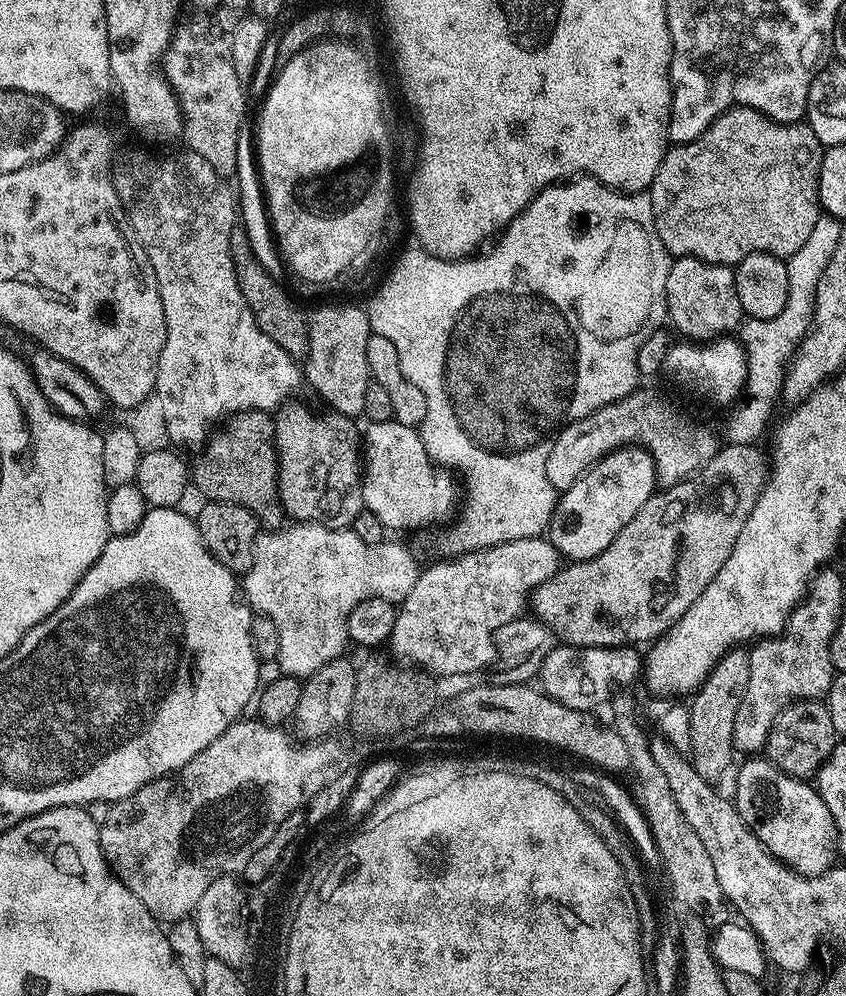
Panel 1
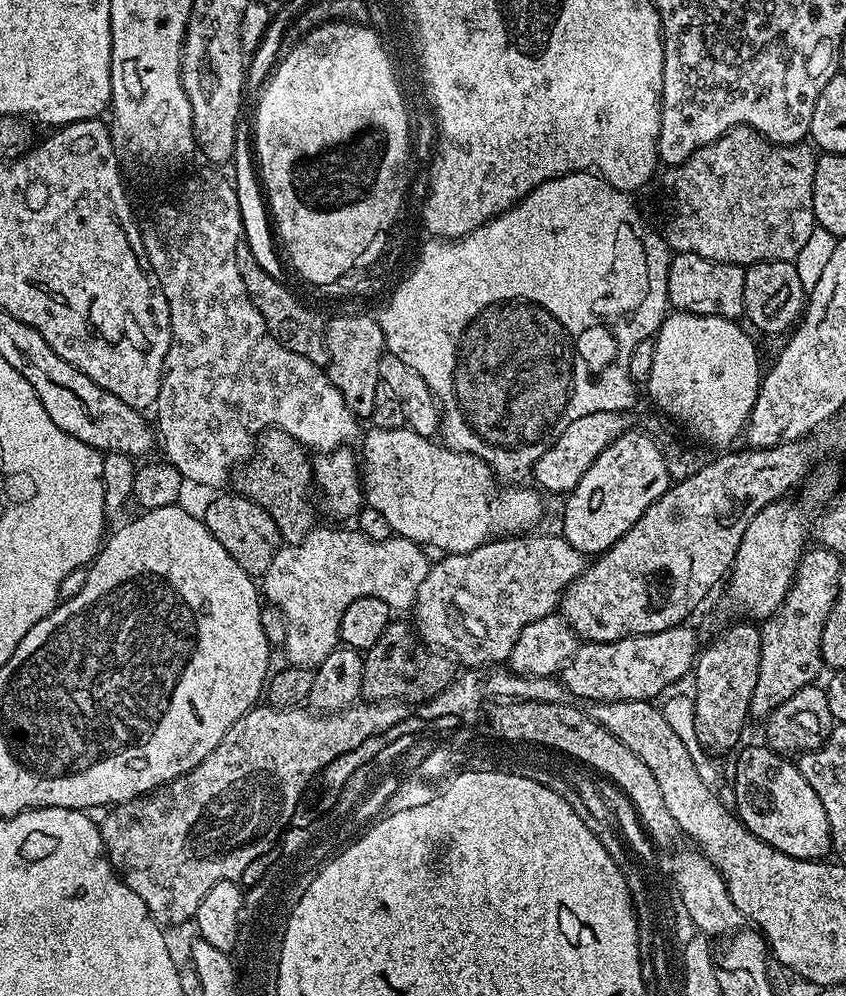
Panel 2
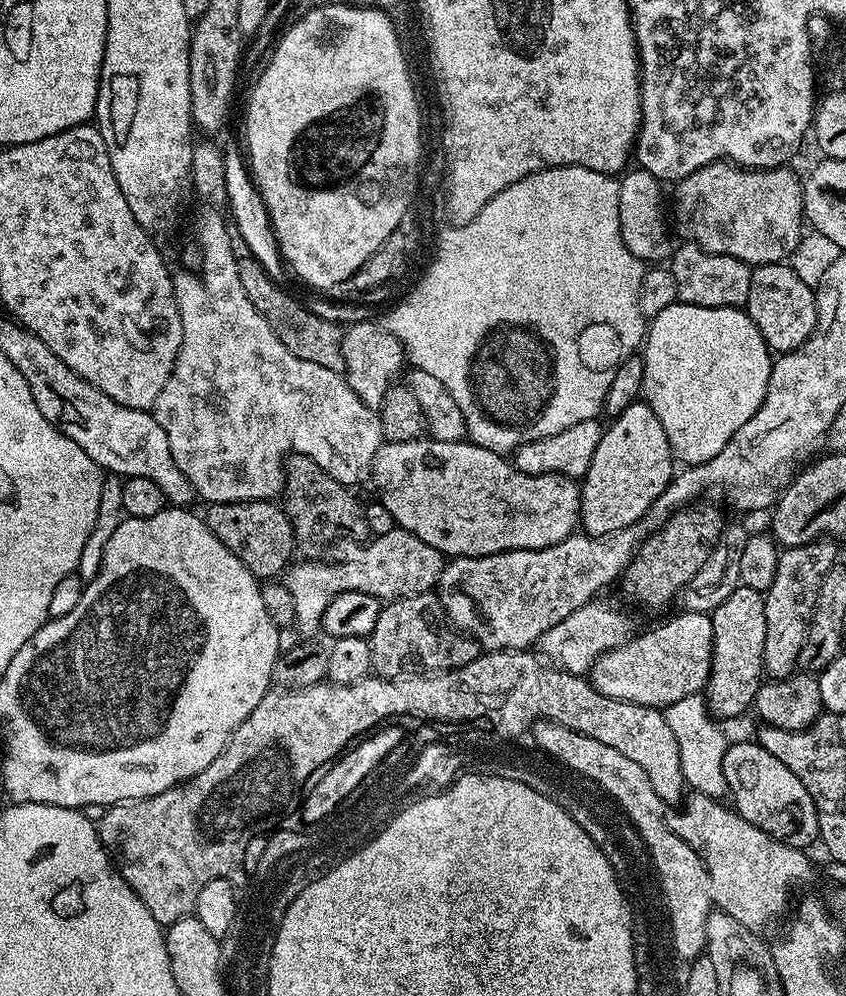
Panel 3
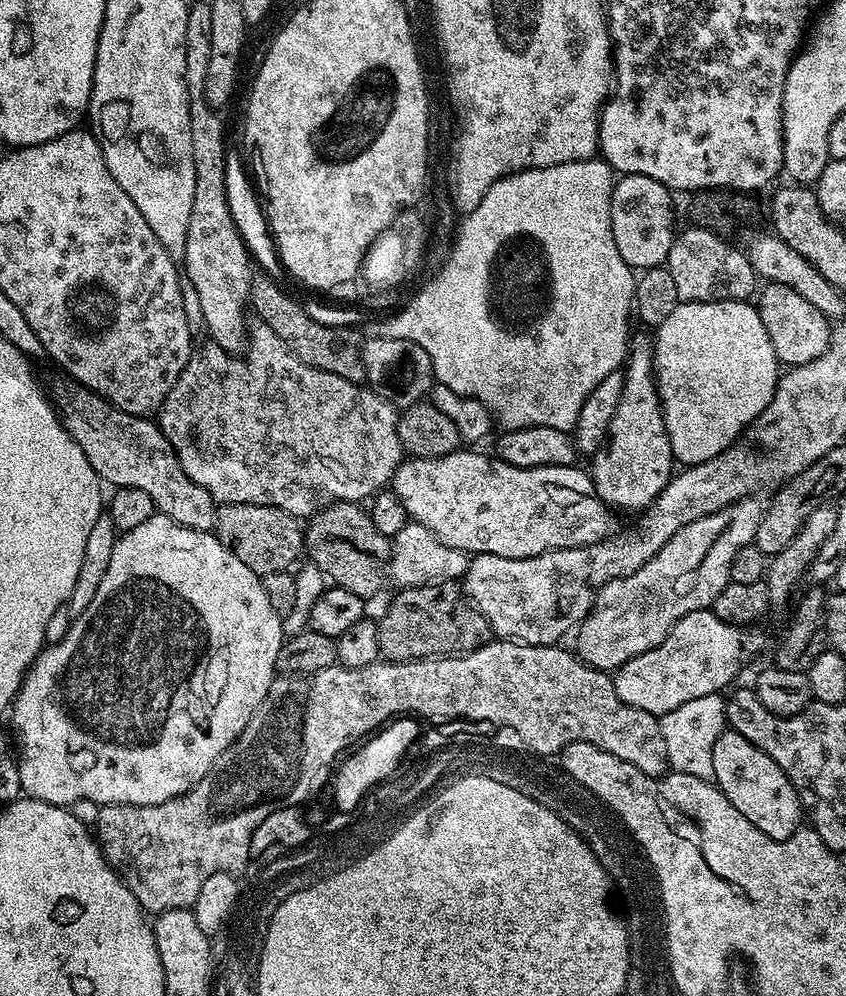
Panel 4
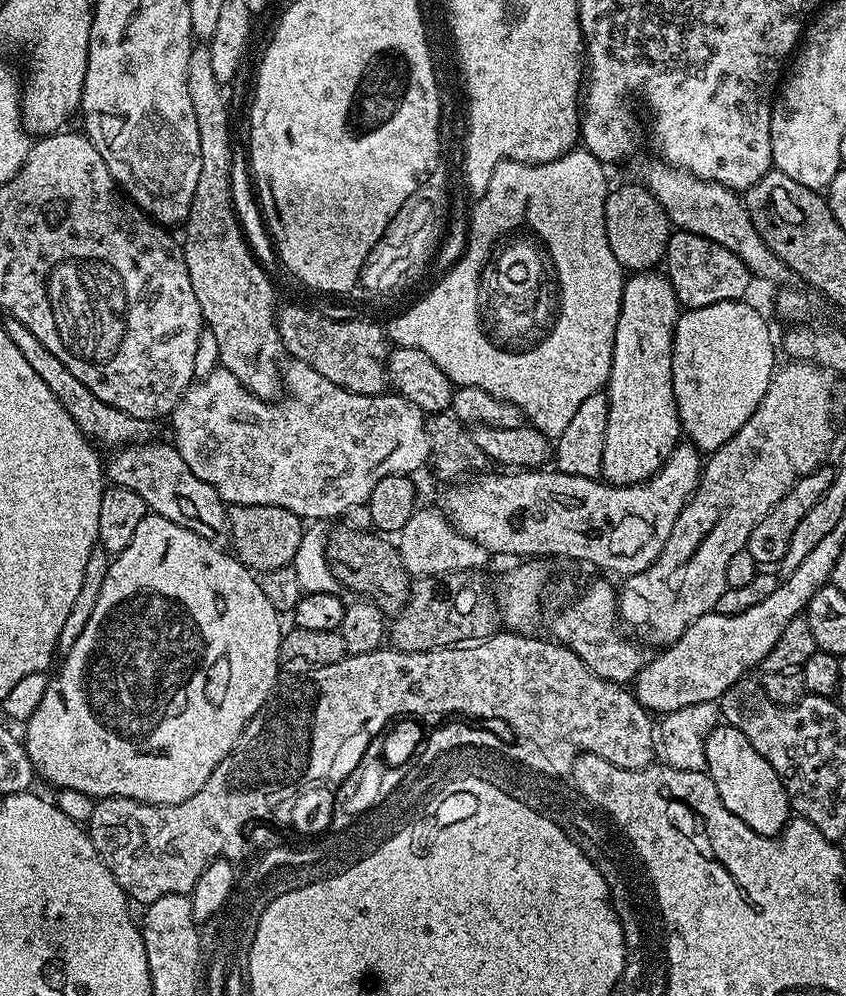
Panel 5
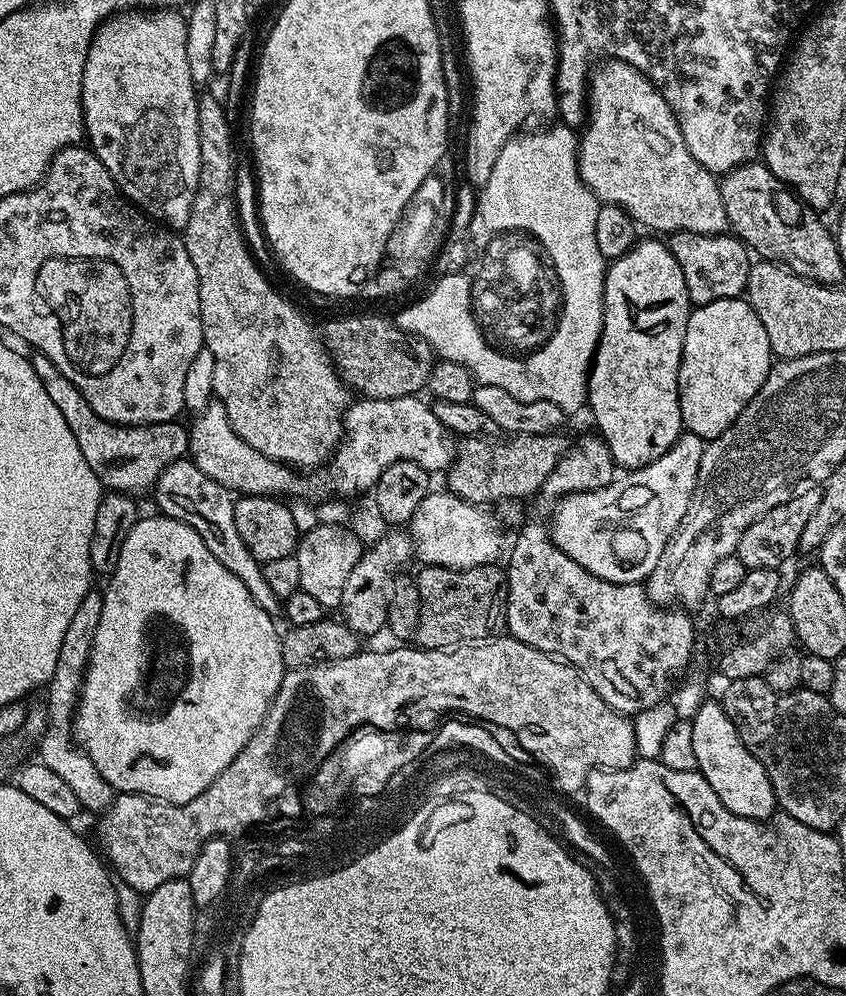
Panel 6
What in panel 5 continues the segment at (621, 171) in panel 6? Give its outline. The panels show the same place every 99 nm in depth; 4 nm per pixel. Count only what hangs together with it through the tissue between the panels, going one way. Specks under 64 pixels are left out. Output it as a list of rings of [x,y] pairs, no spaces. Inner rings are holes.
[[[656,162],[649,170],[646,187],[663,206],[671,223],[679,231],[693,232],[718,242],[718,246],[726,246],[726,250],[742,258],[742,262],[757,281],[769,280],[772,284],[784,284],[788,279],[793,279],[794,273],[786,266],[786,262],[782,262],[782,258],[778,258],[778,254],[774,254],[774,250],[770,250],[770,246],[762,242],[758,230],[754,230],[754,222],[743,199],[731,188],[718,182],[703,180],[663,162]]]

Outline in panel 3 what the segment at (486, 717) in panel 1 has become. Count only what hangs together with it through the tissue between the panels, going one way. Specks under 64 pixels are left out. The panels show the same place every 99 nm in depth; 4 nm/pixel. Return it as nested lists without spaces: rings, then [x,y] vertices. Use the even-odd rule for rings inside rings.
[[[537,720],[535,724],[532,725],[530,729],[531,736],[533,738],[535,747],[538,748],[543,746],[543,748],[548,748],[550,752],[554,754],[554,758],[560,760],[561,764],[570,766],[570,768],[577,768],[578,774],[584,775],[585,778],[592,780],[593,785],[604,796],[608,798],[609,801],[614,802],[615,807],[619,809],[621,813],[626,817],[627,823],[632,824],[633,827],[639,833],[644,833],[644,836],[648,839],[648,844],[651,844],[652,853],[655,853],[656,864],[659,865],[661,872],[664,872],[664,883],[668,892],[668,898],[672,903],[672,915],[673,920],[675,920],[676,925],[676,944],[679,945],[680,951],[684,952],[685,955],[691,955],[697,957],[705,951],[705,944],[707,942],[706,936],[706,922],[710,909],[713,907],[712,903],[717,909],[732,915],[734,918],[742,921],[748,928],[753,928],[755,930],[762,929],[763,924],[768,924],[780,911],[784,908],[784,903],[788,900],[788,891],[791,888],[796,888],[799,884],[804,884],[812,876],[812,860],[807,855],[809,854],[803,848],[792,848],[788,844],[783,844],[777,840],[773,840],[771,836],[767,836],[765,832],[761,836],[683,836],[678,837],[678,830],[674,830],[668,822],[668,816],[666,816],[666,806],[668,803],[662,798],[658,798],[658,794],[654,794],[654,786],[650,786],[650,778],[646,778],[646,770],[642,770],[642,766],[637,766],[636,763],[630,762],[630,758],[626,758],[626,754],[621,754],[618,750],[614,750],[614,746],[606,746],[606,742],[598,742],[598,738],[590,738],[586,734],[582,734],[578,730],[570,730],[566,726],[562,726],[558,722],[553,720]]]

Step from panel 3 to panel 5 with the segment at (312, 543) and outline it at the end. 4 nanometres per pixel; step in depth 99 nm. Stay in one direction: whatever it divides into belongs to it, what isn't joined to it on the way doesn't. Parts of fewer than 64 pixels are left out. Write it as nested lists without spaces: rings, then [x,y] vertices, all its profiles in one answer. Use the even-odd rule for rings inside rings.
[[[342,526],[328,537],[327,556],[332,573],[344,588],[373,601],[384,611],[385,617],[395,618],[405,606],[412,593],[413,577],[409,576],[400,557],[400,549],[391,539],[375,531],[357,531]]]

